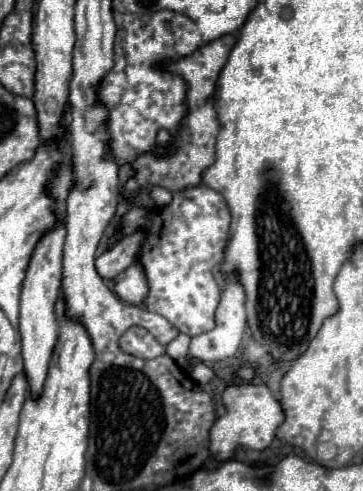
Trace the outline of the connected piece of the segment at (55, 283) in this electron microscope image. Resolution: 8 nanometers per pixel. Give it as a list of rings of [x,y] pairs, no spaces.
[[[59,222],[51,232],[43,236],[43,240],[37,244],[33,258],[27,268],[27,276],[21,290],[21,314],[19,314],[19,332],[23,338],[23,364],[25,364],[25,376],[29,382],[29,394],[31,398],[39,398],[47,370],[49,360],[53,356],[53,348],[59,338],[59,322],[55,314],[55,302],[59,300],[59,288],[61,288],[61,260],[63,260],[63,236],[65,226]]]

